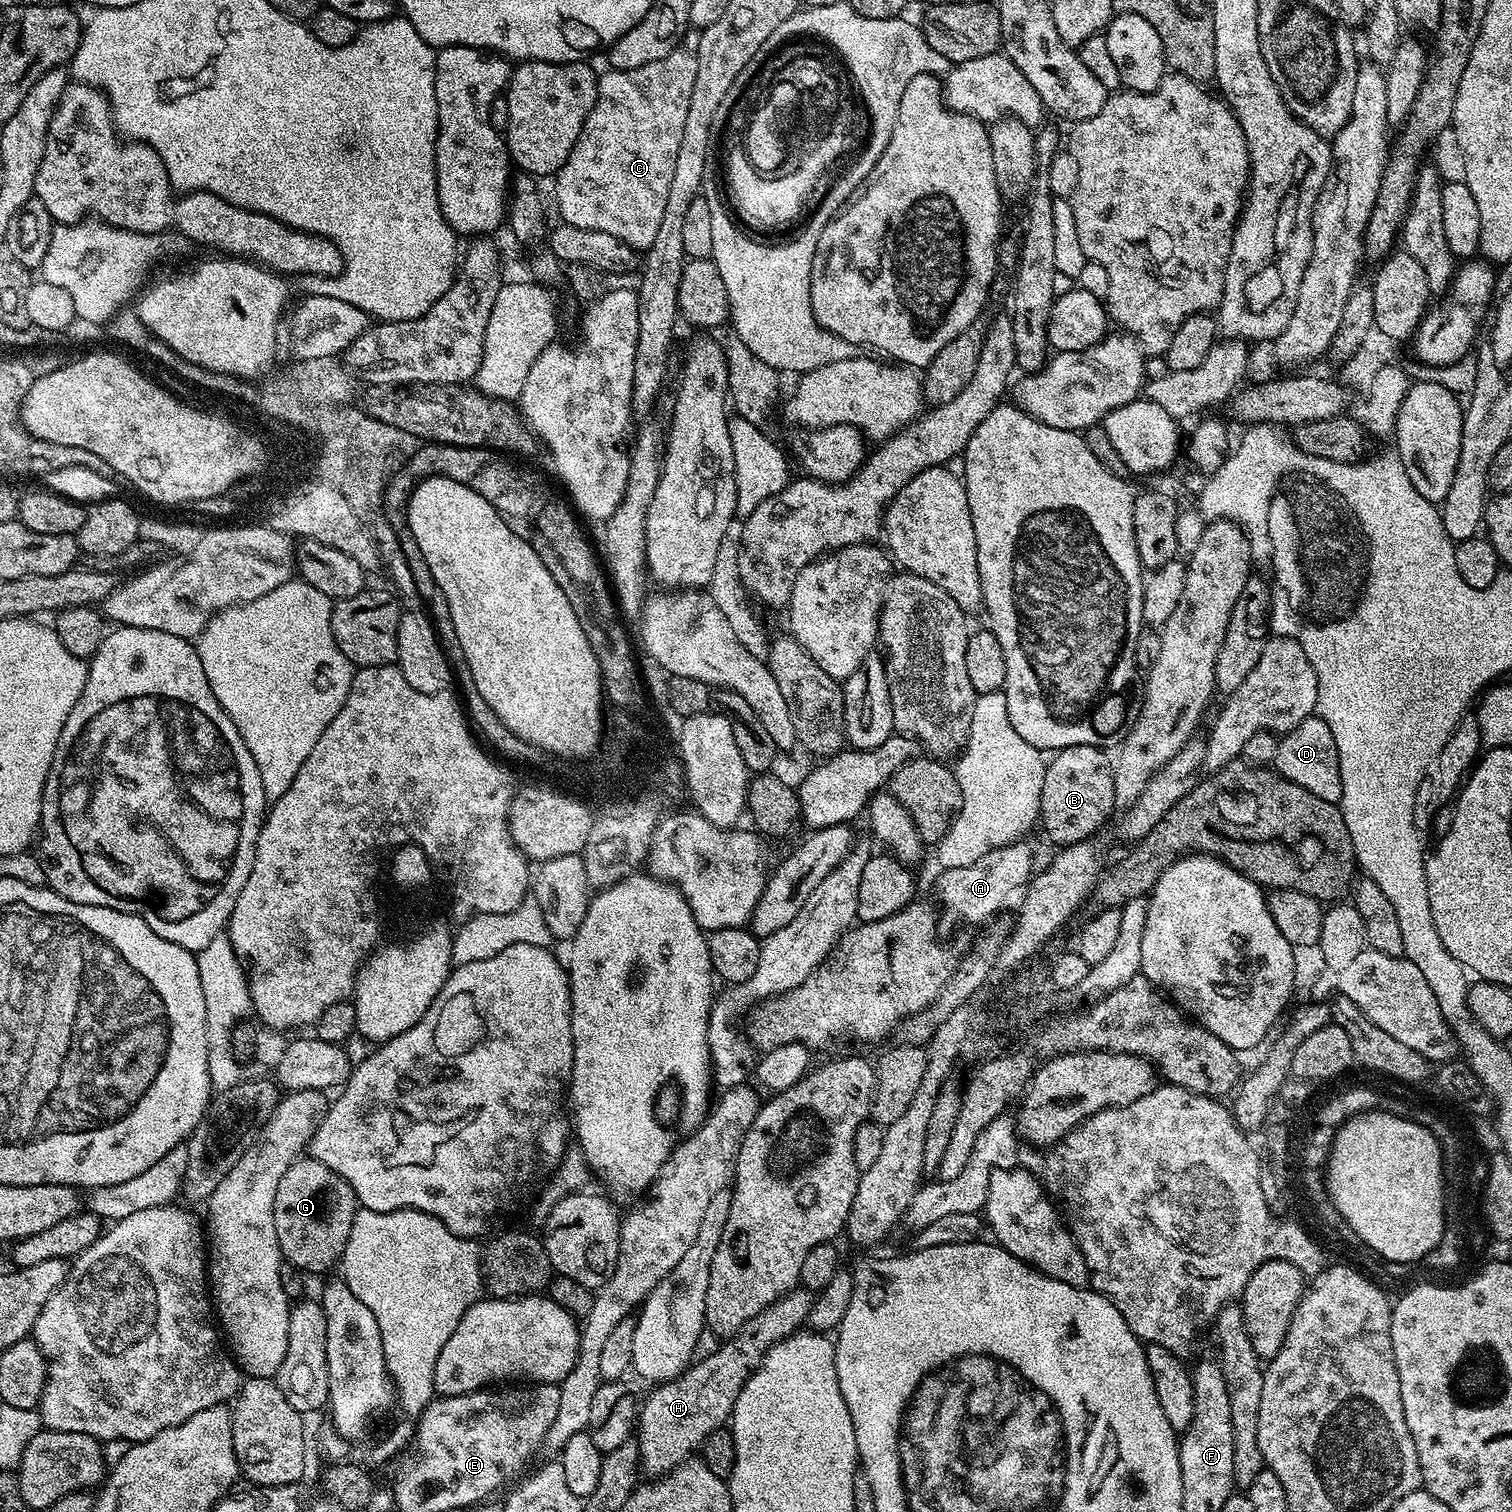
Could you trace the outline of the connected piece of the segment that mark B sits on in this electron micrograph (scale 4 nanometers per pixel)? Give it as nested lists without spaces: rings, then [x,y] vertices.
[[[1070,746],[1059,749],[1053,760],[1047,761],[1042,778],[1042,802],[1039,827],[1056,846],[1077,844],[1093,839],[1096,832],[1114,812],[1114,767],[1109,753],[1094,746]]]

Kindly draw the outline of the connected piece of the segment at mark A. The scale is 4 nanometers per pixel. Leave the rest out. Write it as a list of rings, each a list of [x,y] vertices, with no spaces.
[[[1028,842],[1007,844],[998,850],[990,850],[990,854],[982,854],[982,858],[970,866],[946,868],[939,874],[941,876],[936,880],[936,892],[940,895],[939,907],[943,919],[945,916],[948,920],[961,920],[964,924],[980,924],[983,920],[990,919],[1032,879],[1032,848]]]

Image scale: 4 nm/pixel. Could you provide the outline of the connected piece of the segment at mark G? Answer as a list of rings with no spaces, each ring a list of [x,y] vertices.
[[[293,1166],[282,1174],[282,1182],[278,1182],[278,1190],[274,1190],[274,1230],[278,1230],[278,1246],[281,1257],[287,1263],[300,1269],[301,1273],[324,1272],[341,1263],[348,1231],[356,1217],[358,1201],[354,1190],[334,1170],[311,1166],[300,1168]]]

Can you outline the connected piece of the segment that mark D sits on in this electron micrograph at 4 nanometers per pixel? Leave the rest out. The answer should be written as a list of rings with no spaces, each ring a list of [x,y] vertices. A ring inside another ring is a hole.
[[[1315,714],[1307,716],[1294,730],[1283,733],[1279,737],[1280,745],[1276,755],[1275,771],[1285,776],[1294,786],[1302,786],[1314,798],[1322,798],[1322,802],[1339,804],[1342,798],[1342,774],[1338,746],[1334,746],[1334,734],[1330,734],[1330,726],[1322,722]]]

